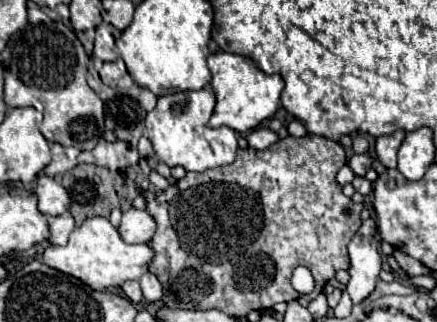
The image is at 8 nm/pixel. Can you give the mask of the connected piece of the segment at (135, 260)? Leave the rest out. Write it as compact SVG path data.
M106 217L86 219L80 227L72 231L68 245L64 247L50 245L42 257L42 261L48 267L54 267L66 275L72 275L96 291L118 287L128 279L140 279L148 271L148 265L152 263L152 259L154 259L154 249L148 243L140 243L140 245L124 243L118 229Z

